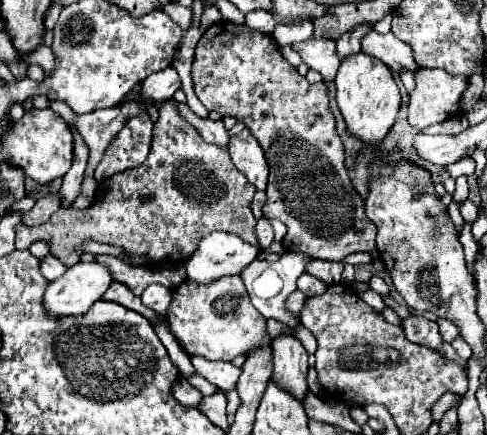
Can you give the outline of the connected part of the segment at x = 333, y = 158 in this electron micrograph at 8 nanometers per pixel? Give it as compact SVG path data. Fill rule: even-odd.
M220 21L204 31L196 45L192 81L196 97L208 111L236 117L260 141L270 165L266 203L262 211L264 217L280 219L288 227L288 233L282 241L286 251L304 253L312 259L342 261L350 253L372 253L376 249L376 229L364 213L364 199L354 191L350 183L348 169L344 165L344 147L336 133L334 115L328 105L324 83L312 85L300 77L296 69L286 63L278 43L270 35L228 21Z

